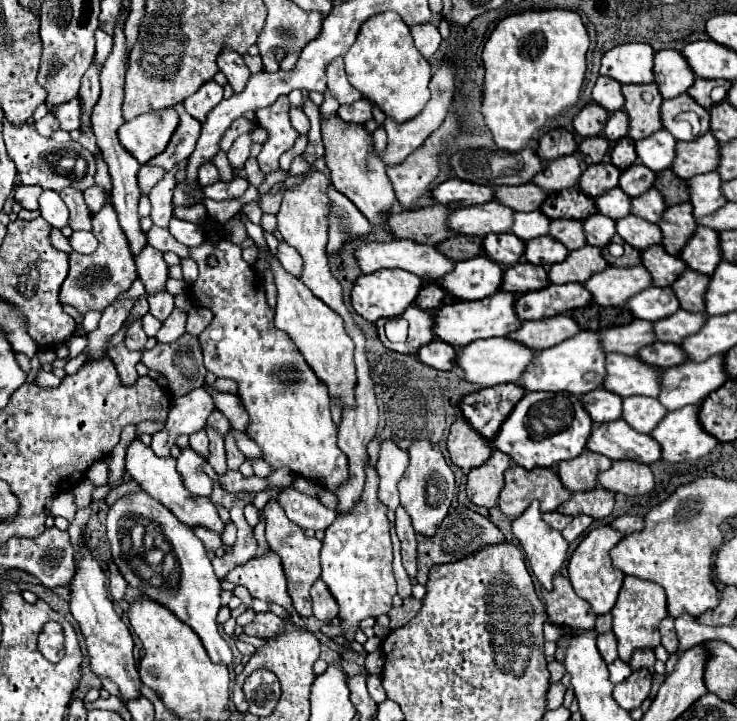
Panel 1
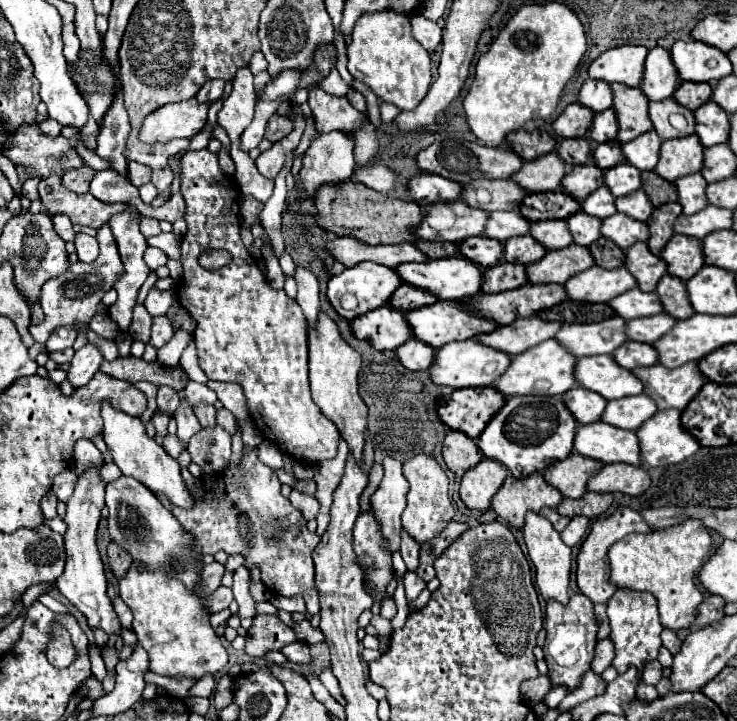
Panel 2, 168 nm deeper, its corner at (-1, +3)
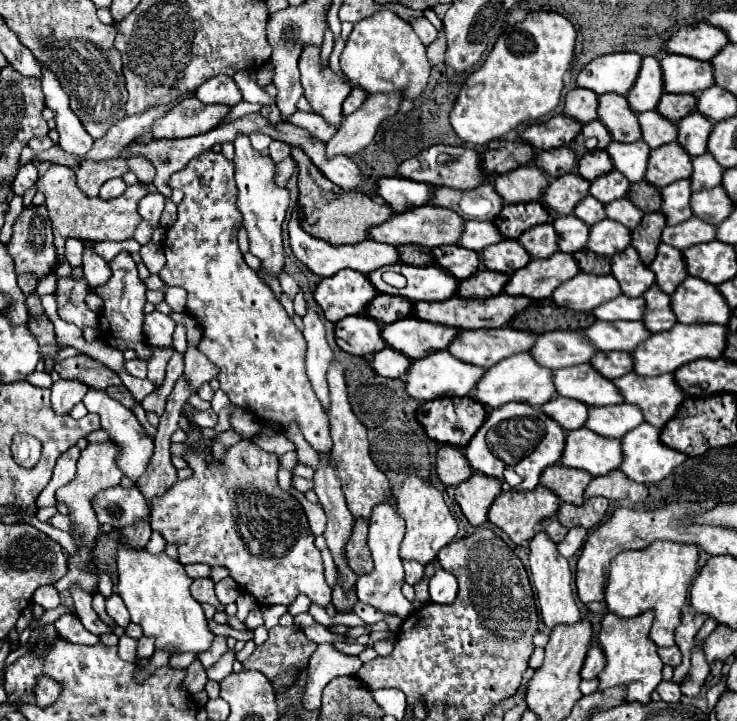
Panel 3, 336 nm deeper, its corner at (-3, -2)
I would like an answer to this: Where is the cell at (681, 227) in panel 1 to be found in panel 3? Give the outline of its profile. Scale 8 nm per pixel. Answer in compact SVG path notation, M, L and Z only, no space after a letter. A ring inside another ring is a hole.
M654 212L654 214L644 214L644 220L632 232L634 234L632 244L638 250L638 254L646 266L656 256L656 248L660 244L660 232L664 228L666 228L666 216L662 212Z

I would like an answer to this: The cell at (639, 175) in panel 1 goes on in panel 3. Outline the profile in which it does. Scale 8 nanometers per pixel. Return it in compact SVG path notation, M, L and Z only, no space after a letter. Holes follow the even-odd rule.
M612 170L610 174L604 174L600 178L596 178L590 186L590 194L596 196L600 202L608 204L612 200L624 198L628 194L628 180L624 180L624 176L620 176L620 172Z

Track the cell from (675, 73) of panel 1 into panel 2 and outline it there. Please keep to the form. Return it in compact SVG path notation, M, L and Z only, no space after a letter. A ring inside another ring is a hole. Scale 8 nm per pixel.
M662 47L650 49L646 63L644 63L642 83L640 83L642 93L650 101L662 101L670 97L678 85L680 85L680 79L672 67L668 51Z

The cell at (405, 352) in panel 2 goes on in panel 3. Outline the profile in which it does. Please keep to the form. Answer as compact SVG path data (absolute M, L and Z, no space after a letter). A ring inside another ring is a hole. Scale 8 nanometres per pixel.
M392 348L376 352L372 360L372 368L386 378L404 376L404 372L408 372L408 364L412 364L412 360L408 360L408 356L400 356L400 352L392 352Z

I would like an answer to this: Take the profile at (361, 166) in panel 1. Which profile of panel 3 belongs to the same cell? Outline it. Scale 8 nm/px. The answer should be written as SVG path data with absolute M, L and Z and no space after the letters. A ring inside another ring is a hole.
M304 46L300 56L300 74L304 96L308 98L312 112L320 114L330 124L342 124L342 102L350 94L352 86L338 78L328 66L320 68L320 48Z

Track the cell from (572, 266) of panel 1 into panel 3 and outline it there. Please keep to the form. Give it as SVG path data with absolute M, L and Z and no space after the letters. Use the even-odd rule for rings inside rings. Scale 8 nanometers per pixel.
M556 252L550 258L532 260L528 266L520 268L520 272L514 272L504 292L532 300L544 300L550 298L560 284L574 278L578 272L580 266L576 264L572 254Z

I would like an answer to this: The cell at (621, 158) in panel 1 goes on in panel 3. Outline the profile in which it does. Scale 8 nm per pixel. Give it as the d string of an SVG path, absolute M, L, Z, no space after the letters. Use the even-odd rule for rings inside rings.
M590 150L578 162L578 174L582 178L586 178L588 182L592 182L598 176L604 176L604 174L608 174L612 170L614 170L612 160L608 160L606 150Z

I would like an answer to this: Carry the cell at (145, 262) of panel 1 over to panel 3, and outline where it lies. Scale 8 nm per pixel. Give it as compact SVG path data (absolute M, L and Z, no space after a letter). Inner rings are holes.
M158 310L146 314L146 318L144 318L146 340L154 346L172 346L174 328L176 328L174 320L170 316L160 314Z

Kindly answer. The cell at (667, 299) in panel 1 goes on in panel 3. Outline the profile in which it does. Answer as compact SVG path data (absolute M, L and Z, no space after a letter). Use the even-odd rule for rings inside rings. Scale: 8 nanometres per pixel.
M618 296L594 310L598 320L642 320L644 318L644 298Z

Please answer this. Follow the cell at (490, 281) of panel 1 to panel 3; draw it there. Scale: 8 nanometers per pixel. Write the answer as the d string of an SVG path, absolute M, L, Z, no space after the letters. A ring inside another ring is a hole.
M394 264L392 268L380 268L376 272L368 274L370 282L374 284L374 288L382 294L398 294L404 296L412 302L418 300L428 300L428 302L440 302L440 300L448 300L452 296L456 296L456 288L460 286L460 280L454 280L454 276L448 276L448 272L444 272L444 268L436 268L436 266L406 266L406 264ZM384 270L392 270L392 272L400 272L408 278L408 284L404 288L394 288L390 284L386 284L382 280Z

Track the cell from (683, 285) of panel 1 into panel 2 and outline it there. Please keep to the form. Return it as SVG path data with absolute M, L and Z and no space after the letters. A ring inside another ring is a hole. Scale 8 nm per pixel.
M664 275L658 281L656 295L660 297L660 303L664 307L664 313L668 313L674 319L688 319L694 315L694 309L690 307L690 301L686 299L686 285L680 279L674 279L672 275Z

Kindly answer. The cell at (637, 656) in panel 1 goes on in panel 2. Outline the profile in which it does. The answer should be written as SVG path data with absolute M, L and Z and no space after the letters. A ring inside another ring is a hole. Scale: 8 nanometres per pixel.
M658 661L648 663L648 665L646 665L646 671L644 671L642 681L644 681L644 683L648 683L648 685L656 685L656 683L660 681L660 677L662 677L662 669L664 669L664 667L662 667Z

